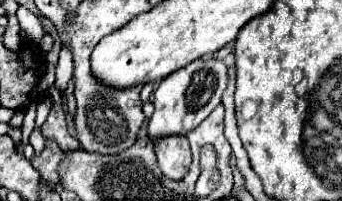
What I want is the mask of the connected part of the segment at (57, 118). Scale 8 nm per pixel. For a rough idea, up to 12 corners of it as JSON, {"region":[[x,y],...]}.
{"region":[[53,105],[43,123],[45,139],[55,139],[61,149],[79,149],[65,125],[65,111]]}

